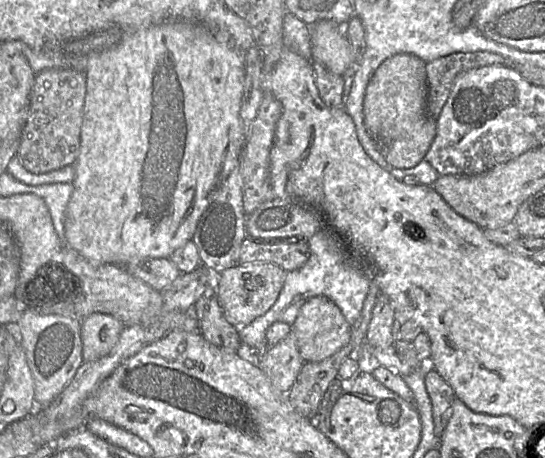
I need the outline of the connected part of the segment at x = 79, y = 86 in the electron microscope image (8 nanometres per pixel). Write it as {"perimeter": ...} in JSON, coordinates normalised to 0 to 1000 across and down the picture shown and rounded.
{"perimeter":[[[88,151],[64,162],[51,253],[31,341],[51,373],[79,380],[138,360],[147,330],[158,168],[132,151]]]}

